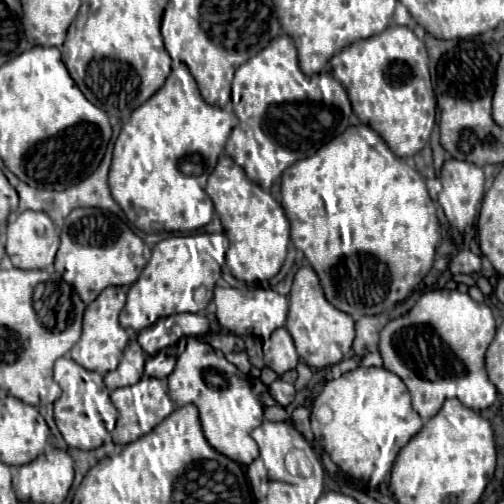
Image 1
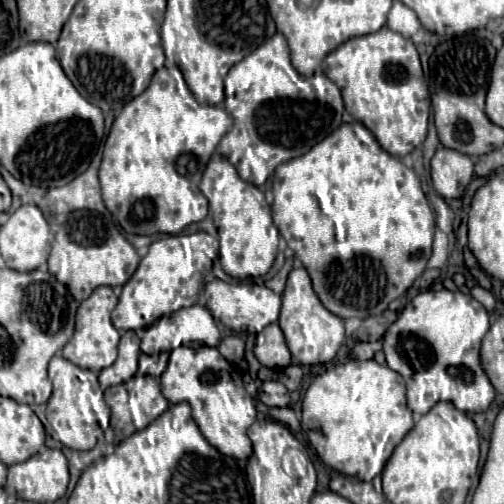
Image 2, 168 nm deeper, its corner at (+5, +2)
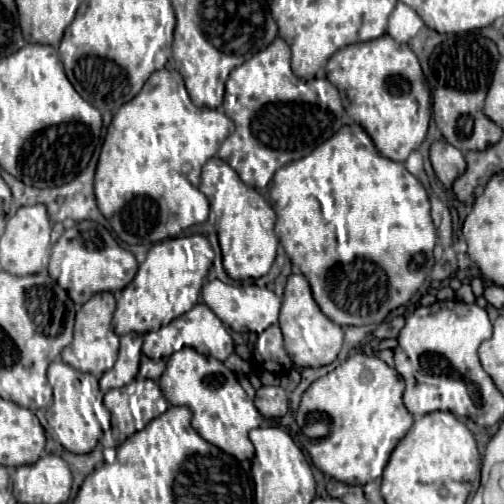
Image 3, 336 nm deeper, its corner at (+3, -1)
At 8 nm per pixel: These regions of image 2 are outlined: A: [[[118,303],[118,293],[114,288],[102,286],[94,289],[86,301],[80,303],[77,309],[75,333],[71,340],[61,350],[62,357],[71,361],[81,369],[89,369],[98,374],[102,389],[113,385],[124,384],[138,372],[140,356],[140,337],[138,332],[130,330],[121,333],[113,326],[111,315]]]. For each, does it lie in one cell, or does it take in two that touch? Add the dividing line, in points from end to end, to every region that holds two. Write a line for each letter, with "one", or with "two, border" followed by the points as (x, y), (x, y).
A: two, border (121, 333), (115, 360), (109, 366), (103, 368), (99, 374)

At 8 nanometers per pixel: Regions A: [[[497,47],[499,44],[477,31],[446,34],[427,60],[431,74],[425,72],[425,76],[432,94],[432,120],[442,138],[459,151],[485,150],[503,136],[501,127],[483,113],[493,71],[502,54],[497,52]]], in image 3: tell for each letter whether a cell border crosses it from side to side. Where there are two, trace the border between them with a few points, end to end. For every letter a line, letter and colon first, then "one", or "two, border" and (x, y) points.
A: one

